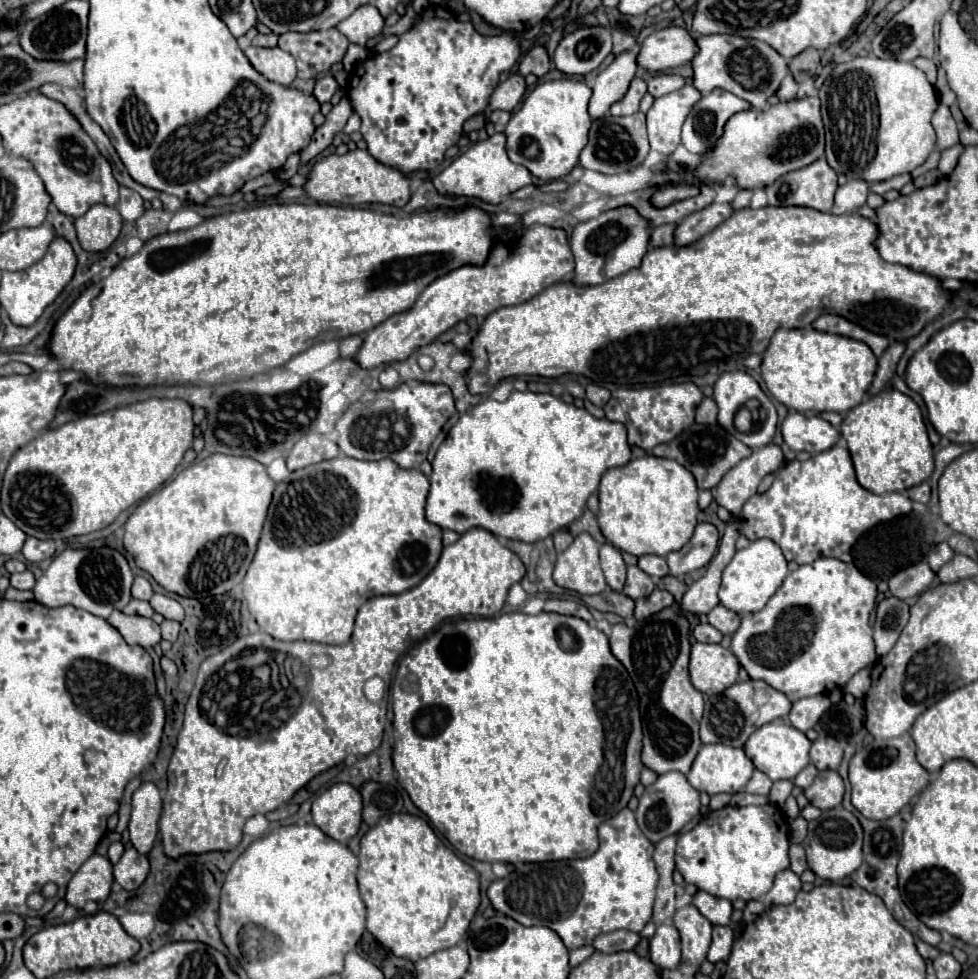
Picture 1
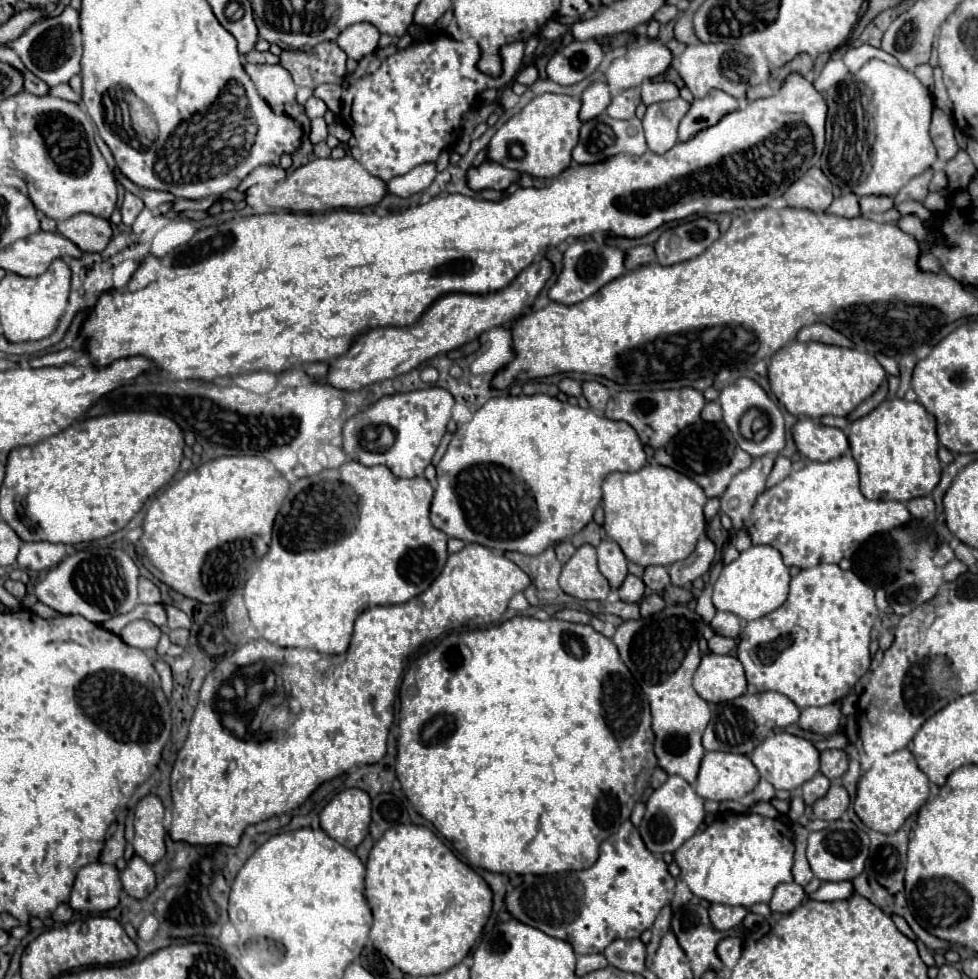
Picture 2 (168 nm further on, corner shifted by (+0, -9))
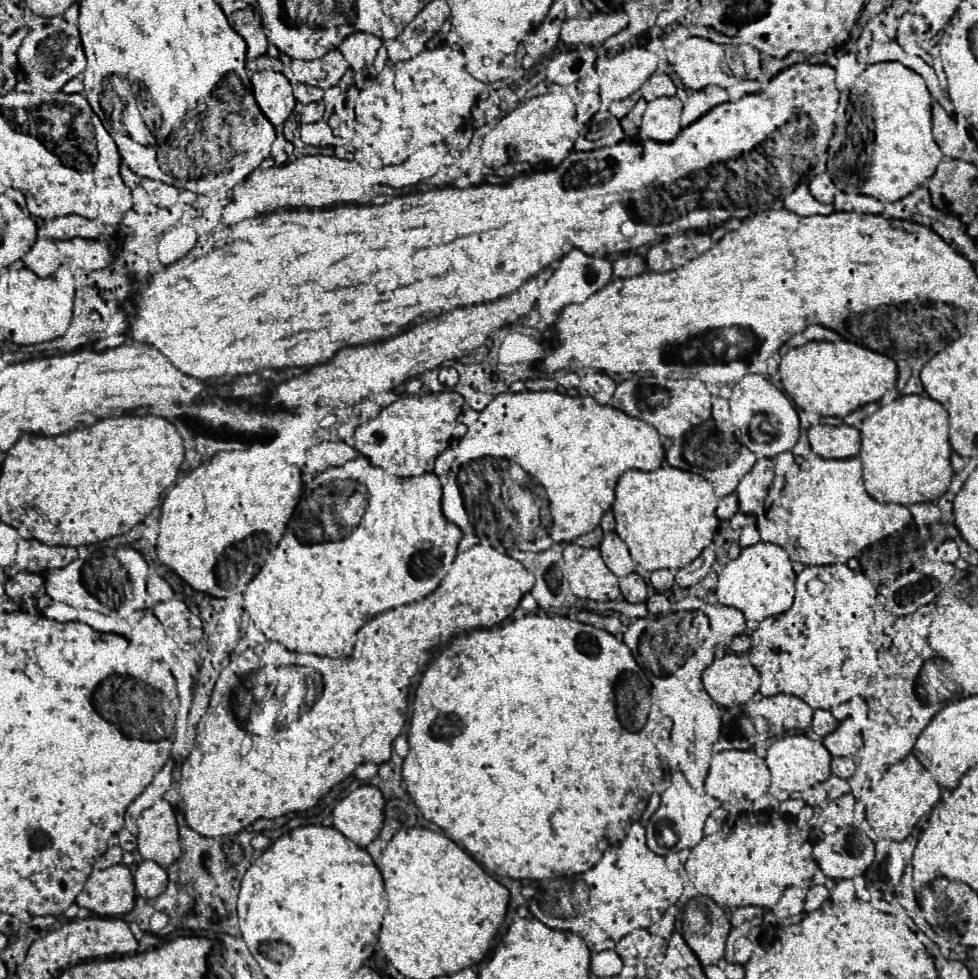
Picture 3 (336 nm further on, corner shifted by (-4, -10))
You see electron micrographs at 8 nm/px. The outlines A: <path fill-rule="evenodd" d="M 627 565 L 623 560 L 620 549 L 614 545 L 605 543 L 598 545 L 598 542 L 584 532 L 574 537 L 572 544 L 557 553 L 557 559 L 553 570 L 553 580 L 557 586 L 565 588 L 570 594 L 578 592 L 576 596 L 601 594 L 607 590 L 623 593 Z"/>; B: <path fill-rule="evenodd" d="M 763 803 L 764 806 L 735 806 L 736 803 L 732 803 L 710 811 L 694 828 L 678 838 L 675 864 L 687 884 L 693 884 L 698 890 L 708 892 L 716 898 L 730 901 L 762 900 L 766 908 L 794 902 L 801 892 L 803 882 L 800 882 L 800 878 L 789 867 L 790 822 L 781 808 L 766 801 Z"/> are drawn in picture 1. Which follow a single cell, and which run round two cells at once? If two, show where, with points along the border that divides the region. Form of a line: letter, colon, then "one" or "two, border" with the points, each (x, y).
A: two, border (601, 545), (598, 551), (598, 558), (608, 589)
B: two, border (789, 867), (782, 869), (773, 878), (771, 887), (762, 899)

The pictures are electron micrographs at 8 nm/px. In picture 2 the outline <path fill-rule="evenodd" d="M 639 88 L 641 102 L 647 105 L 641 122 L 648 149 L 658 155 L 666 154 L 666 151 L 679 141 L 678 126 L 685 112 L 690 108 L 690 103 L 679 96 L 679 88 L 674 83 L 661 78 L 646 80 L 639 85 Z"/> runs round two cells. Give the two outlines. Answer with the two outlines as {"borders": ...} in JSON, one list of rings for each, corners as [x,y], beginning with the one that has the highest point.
{"borders":[[[[661,78],[646,80],[639,85],[639,88],[643,105],[652,105],[679,97],[679,88],[671,81]]],[[[682,97],[647,105],[641,119],[648,149],[658,155],[666,154],[679,141],[678,126],[690,103]]]]}

